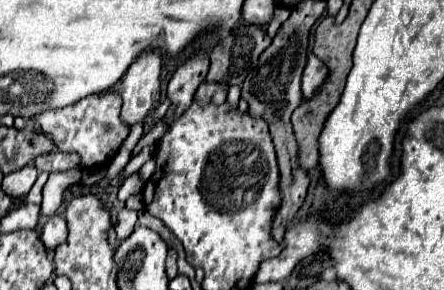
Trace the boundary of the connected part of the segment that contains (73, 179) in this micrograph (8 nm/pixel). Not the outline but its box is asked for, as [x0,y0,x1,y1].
[40,169,81,216]

